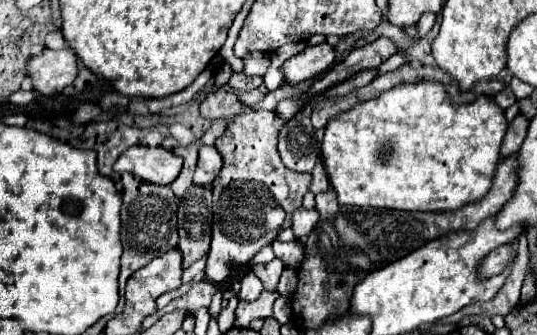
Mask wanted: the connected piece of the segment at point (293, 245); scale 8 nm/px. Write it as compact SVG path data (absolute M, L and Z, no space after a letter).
M290 241L290 243L272 243L272 249L274 249L274 255L292 271L296 271L302 263L302 257L304 257L304 247L300 241Z

